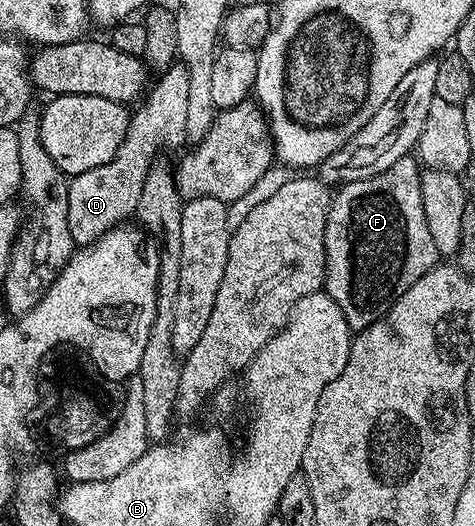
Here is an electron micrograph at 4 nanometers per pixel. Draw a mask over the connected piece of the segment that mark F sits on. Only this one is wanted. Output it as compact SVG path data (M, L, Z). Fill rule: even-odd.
M412 154L395 161L391 169L383 169L375 177L346 183L332 196L325 226L325 286L324 290L339 305L350 332L356 333L379 321L427 273L438 266L439 256L435 241L427 229L427 213L423 213L421 172L418 160Z

